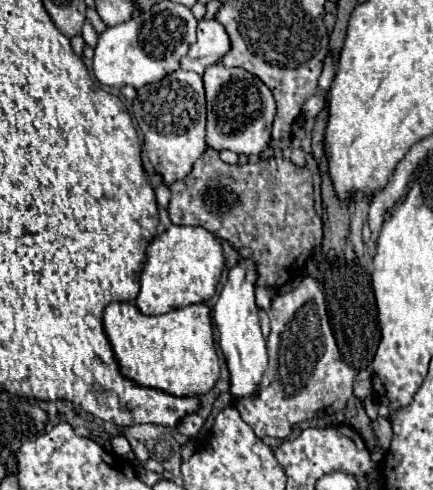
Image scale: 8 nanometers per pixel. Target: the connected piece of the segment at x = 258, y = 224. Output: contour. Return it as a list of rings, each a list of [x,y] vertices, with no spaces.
[[[207,148],[207,152],[193,164],[193,172],[185,176],[185,180],[171,184],[171,200],[167,212],[173,224],[201,226],[211,234],[231,242],[241,250],[241,256],[253,258],[257,262],[259,286],[283,286],[285,282],[301,274],[307,256],[323,240],[323,220],[317,216],[313,200],[313,176],[307,166],[295,166],[291,160],[283,158],[231,166],[221,162],[217,150]]]

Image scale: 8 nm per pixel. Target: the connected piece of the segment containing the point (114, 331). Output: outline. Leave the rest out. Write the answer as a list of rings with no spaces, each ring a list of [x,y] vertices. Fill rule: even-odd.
[[[111,302],[103,312],[103,326],[121,374],[137,386],[183,398],[207,394],[219,378],[211,310],[205,304],[175,308],[161,316],[145,316],[131,302]]]

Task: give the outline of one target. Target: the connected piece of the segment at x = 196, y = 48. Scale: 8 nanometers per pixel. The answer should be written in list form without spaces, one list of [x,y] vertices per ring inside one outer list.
[[[199,20],[197,42],[189,50],[189,56],[181,60],[181,68],[203,74],[209,66],[219,64],[219,60],[229,50],[231,50],[231,38],[225,26],[217,20]]]

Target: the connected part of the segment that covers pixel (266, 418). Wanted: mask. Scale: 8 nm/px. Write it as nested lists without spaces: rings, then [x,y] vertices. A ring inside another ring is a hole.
[[[307,276],[295,290],[273,298],[269,320],[269,368],[259,382],[257,394],[237,398],[235,406],[241,418],[249,426],[253,426],[259,438],[271,436],[285,440],[293,432],[295,424],[311,420],[313,416],[317,416],[317,412],[337,402],[339,410],[343,410],[347,406],[347,400],[353,396],[359,372],[341,360],[339,348],[329,326],[325,296],[319,290],[315,278]]]

